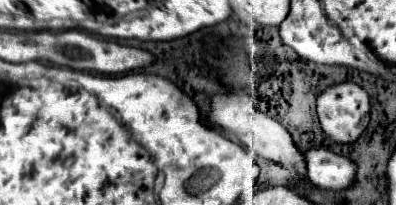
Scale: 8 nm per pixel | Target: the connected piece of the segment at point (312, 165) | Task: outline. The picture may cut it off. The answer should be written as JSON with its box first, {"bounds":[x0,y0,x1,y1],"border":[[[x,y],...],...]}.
{"bounds":[304,147,356,189],"border":[[[310,147],[304,151],[304,163],[306,163],[306,177],[322,189],[346,189],[354,183],[356,165],[336,155],[334,151],[326,147]]]}

